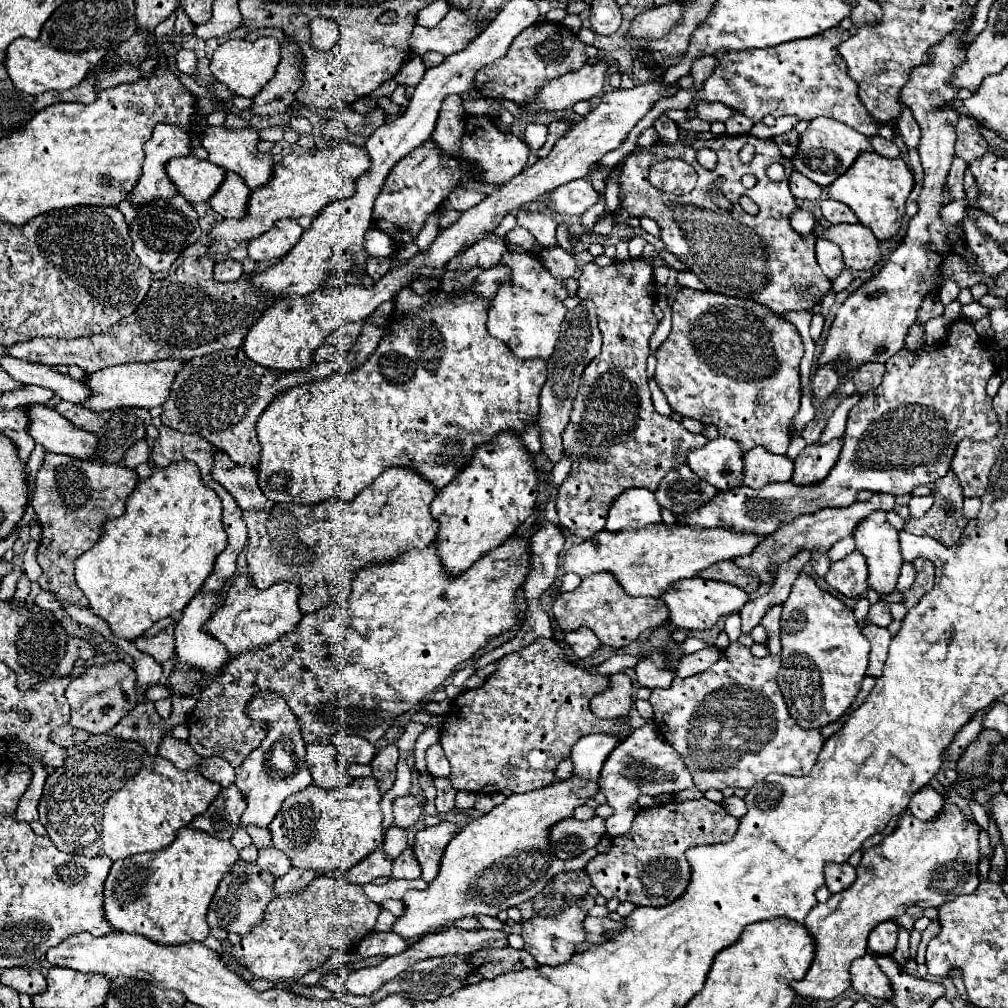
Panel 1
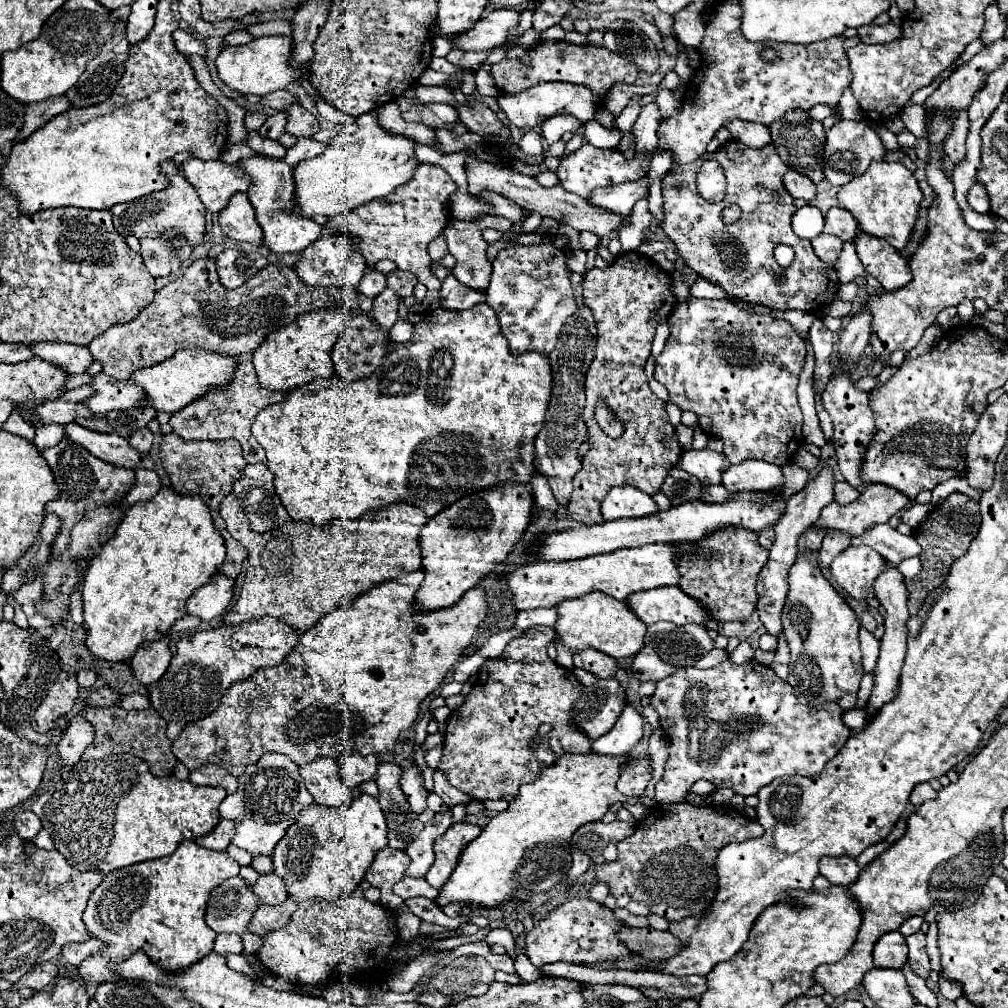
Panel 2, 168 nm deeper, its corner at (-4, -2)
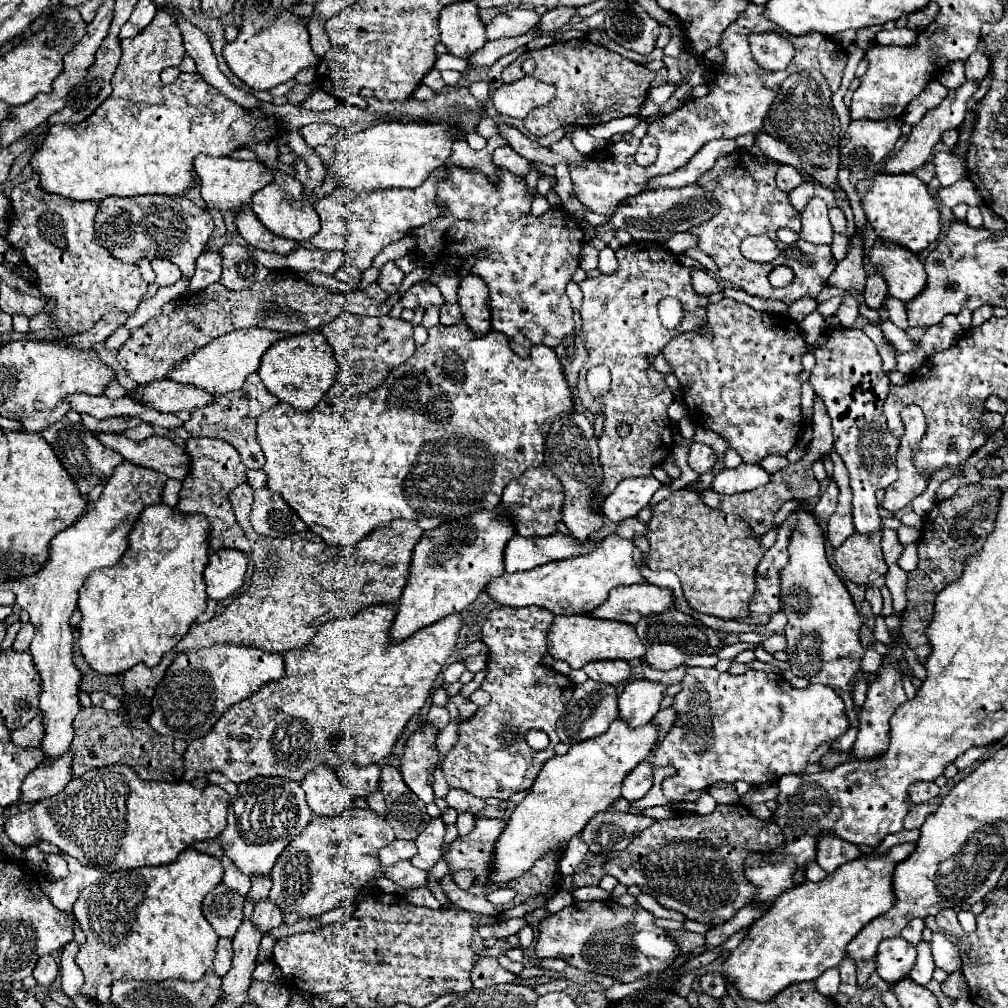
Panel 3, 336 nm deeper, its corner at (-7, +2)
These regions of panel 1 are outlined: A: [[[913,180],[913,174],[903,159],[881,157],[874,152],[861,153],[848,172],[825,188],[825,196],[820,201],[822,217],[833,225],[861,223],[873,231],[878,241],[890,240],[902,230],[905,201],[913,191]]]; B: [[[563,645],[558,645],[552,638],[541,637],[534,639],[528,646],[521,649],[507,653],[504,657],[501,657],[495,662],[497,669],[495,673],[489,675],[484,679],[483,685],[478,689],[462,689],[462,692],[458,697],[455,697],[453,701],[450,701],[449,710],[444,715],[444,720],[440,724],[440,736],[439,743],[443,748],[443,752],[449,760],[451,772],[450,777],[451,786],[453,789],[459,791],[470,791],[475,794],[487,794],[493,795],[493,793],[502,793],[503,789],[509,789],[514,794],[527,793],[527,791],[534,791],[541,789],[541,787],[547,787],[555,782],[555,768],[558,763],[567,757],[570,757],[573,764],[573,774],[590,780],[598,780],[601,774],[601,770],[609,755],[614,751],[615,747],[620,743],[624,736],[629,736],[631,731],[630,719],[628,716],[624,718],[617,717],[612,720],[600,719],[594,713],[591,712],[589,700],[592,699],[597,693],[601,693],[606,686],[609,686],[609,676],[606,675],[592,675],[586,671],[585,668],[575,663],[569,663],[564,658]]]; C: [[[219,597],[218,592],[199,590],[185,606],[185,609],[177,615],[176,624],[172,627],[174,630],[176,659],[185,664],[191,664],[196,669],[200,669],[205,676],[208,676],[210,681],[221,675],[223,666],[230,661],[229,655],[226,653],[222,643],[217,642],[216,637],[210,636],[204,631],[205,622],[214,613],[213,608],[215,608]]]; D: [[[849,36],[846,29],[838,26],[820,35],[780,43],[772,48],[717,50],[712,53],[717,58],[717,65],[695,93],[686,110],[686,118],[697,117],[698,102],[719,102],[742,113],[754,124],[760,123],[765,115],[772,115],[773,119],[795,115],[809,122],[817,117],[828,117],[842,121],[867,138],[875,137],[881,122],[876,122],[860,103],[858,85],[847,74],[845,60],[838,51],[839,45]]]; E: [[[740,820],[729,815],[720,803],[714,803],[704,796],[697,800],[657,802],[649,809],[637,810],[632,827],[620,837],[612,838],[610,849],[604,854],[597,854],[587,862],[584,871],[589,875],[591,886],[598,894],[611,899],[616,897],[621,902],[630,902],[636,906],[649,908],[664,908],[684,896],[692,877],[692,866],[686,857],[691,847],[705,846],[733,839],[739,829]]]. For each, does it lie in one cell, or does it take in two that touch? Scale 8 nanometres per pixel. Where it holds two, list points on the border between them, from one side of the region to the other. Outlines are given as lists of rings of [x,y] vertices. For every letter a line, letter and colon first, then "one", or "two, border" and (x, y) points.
A: two, border (824, 196), (842, 202), (856, 216), (858, 221)
B: two, border (623, 736), (610, 731), (585, 734), (570, 749), (570, 756)
C: one
D: one
E: one

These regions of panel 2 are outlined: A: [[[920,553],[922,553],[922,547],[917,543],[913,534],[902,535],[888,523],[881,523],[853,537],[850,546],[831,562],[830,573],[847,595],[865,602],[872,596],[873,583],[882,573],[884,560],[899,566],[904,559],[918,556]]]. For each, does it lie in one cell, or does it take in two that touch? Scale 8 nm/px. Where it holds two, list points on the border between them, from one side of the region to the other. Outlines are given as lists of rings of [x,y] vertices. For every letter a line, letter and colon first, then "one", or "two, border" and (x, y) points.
A: two, border (850, 546), (871, 546), (884, 559)

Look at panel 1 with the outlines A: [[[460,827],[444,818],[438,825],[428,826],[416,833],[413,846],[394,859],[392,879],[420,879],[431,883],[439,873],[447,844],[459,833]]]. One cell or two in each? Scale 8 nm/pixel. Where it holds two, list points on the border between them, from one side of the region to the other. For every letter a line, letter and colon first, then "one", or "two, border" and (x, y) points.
A: two, border (412, 847), (421, 869), (421, 877)

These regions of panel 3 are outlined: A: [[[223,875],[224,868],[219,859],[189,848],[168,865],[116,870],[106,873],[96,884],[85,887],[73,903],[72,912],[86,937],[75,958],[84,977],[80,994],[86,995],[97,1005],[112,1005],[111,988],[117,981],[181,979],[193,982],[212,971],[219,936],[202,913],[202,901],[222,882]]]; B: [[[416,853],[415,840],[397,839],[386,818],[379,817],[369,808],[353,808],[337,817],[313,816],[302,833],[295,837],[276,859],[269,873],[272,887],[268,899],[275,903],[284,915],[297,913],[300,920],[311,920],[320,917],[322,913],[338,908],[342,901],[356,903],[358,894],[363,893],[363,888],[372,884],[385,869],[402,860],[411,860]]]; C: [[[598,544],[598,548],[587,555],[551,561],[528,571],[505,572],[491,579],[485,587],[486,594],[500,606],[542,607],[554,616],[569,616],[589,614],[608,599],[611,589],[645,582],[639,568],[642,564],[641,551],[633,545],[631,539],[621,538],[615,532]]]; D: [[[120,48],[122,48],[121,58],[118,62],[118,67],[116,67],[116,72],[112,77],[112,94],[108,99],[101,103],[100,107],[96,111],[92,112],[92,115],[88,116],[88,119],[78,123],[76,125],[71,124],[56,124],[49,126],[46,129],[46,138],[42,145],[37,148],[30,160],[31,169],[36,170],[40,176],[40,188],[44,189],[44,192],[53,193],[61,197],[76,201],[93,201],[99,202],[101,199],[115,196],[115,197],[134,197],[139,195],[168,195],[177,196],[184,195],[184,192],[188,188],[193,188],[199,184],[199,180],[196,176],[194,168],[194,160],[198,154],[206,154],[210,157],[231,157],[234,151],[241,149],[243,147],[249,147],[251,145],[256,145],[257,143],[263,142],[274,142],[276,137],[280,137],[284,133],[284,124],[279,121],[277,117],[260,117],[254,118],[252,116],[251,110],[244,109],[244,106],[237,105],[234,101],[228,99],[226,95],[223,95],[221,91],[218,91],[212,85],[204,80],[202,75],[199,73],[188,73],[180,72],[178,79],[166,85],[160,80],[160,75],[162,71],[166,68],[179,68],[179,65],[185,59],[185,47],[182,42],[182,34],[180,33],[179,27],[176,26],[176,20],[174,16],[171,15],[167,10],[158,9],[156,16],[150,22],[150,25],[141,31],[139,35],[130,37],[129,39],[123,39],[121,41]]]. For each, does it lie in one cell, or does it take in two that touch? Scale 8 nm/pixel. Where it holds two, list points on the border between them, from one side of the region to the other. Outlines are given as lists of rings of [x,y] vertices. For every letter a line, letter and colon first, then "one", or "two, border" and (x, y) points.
A: one
B: two, border (396, 838), (378, 852), (381, 872)
C: one
D: one

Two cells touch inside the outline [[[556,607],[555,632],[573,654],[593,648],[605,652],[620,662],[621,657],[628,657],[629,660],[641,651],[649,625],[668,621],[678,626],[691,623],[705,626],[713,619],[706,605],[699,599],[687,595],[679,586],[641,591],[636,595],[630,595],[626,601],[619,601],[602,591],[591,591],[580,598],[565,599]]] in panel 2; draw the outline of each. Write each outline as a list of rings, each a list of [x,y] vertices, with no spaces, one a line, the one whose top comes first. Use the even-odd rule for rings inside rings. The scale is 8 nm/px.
[[[679,586],[659,587],[630,595],[626,603],[647,626],[660,621],[684,626],[691,623],[705,626],[713,619],[699,599],[687,595]]]
[[[591,591],[580,598],[565,599],[561,601],[557,607],[557,623],[555,623],[555,632],[558,634],[560,641],[567,646],[573,654],[587,648],[593,648],[605,652],[607,655],[622,661],[621,657],[628,657],[627,660],[635,656],[641,651],[644,645],[644,638],[648,629],[646,623],[634,615],[632,608],[626,601],[619,601],[611,595],[607,595],[602,591]]]

